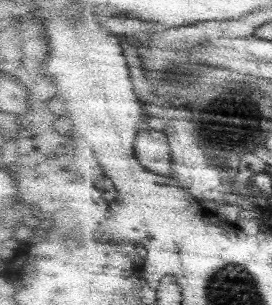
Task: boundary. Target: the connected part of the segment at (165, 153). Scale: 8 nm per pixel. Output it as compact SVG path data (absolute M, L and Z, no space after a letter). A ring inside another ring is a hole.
M141 130L137 139L138 160L146 169L156 174L172 176L174 157L169 134L165 131Z

